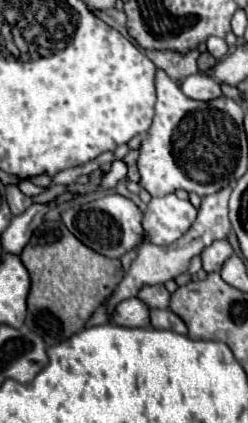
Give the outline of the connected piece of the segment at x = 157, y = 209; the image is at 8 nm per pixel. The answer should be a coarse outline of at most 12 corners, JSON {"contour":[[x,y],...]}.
{"contour":[[176,195],[144,211],[146,241],[170,245],[190,229],[196,207]]}

